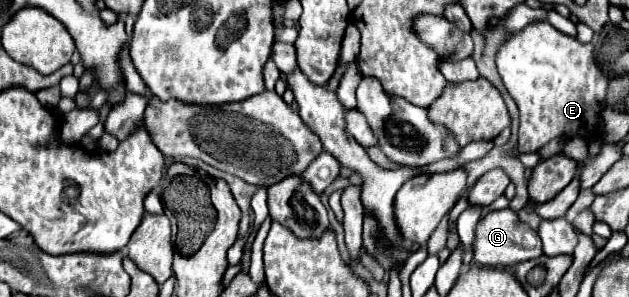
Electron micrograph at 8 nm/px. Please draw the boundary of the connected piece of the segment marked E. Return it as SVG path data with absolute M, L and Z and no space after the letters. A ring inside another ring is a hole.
M531 22L523 30L509 34L507 40L497 50L497 68L503 84L511 98L517 102L521 124L519 124L519 150L537 152L553 138L589 138L599 124L601 108L607 104L607 76L599 70L593 60L593 46L581 44L577 38L559 34L549 22Z

